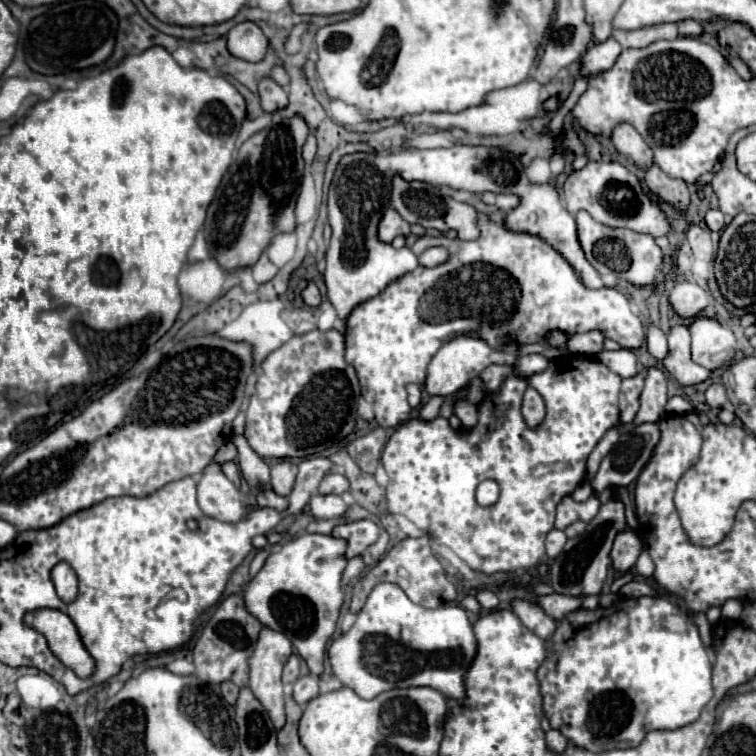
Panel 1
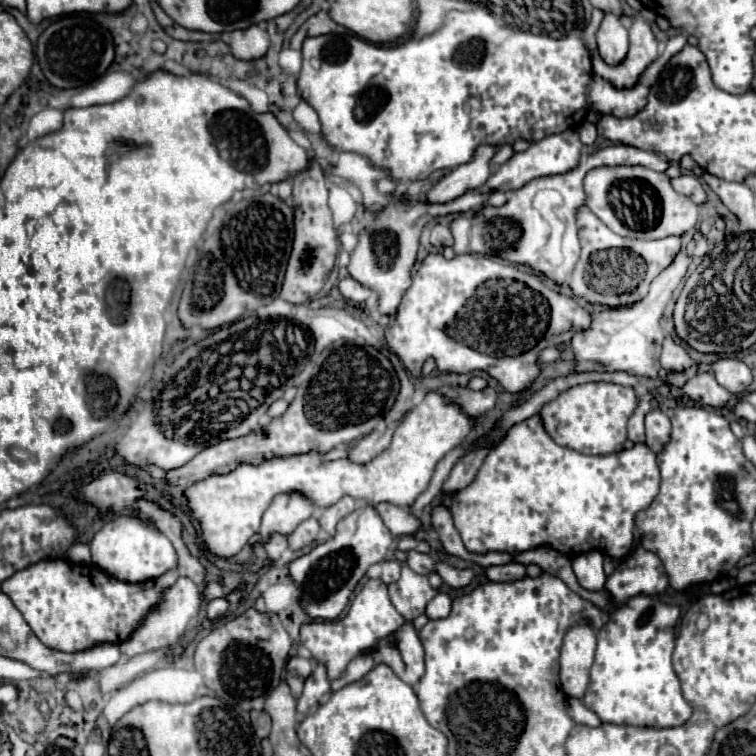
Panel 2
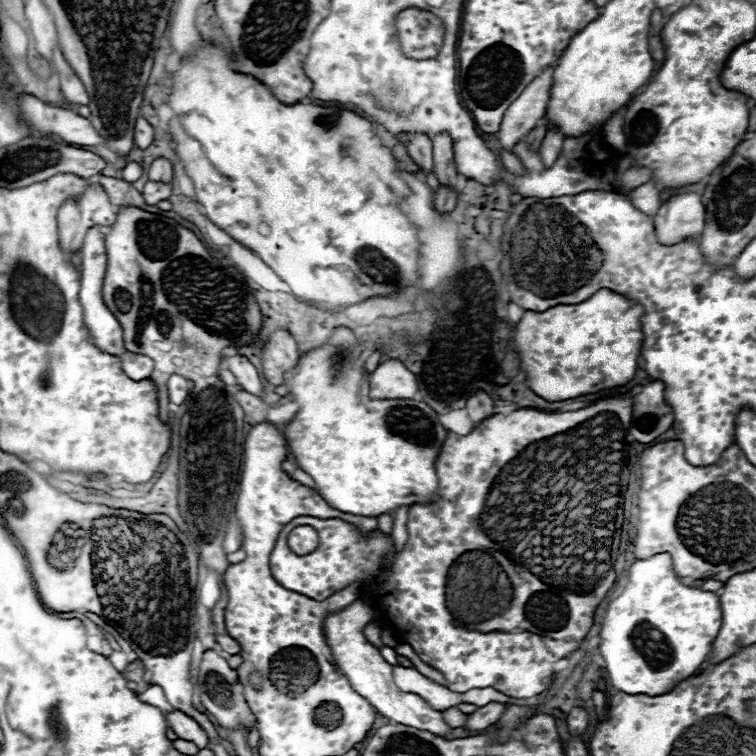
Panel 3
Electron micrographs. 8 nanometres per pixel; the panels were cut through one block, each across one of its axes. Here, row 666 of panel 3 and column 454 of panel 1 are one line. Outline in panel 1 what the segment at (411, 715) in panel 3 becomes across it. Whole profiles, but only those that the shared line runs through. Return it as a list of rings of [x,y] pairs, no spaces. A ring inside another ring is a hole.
[[[456,336],[454,340],[446,342],[430,360],[428,374],[426,374],[426,392],[430,396],[448,396],[458,392],[460,388],[468,386],[474,378],[480,376],[480,372],[490,364],[514,364],[514,354],[518,354],[520,346],[506,346],[504,350],[490,348],[482,338],[478,336]]]

